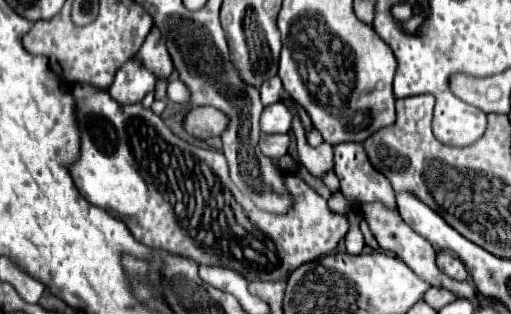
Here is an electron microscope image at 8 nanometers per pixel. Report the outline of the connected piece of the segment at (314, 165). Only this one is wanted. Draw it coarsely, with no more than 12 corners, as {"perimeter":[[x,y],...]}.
{"perimeter":[[289,96],[281,102],[293,114],[299,162],[323,178],[333,170],[333,146],[323,142],[313,148],[305,140],[305,128]]}

